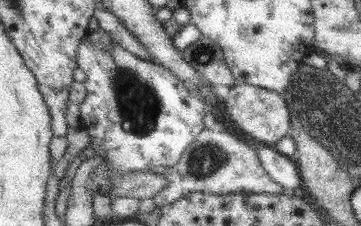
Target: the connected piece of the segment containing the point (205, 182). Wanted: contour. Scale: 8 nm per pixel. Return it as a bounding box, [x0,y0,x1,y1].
[154,129,287,209]

